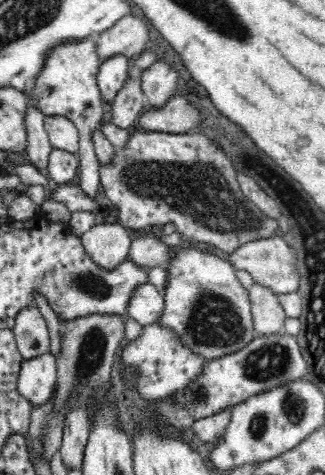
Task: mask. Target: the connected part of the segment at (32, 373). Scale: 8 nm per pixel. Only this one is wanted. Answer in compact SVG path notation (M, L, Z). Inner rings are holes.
M52 353L27 360L20 372L20 393L37 406L51 404L59 386L58 357Z

